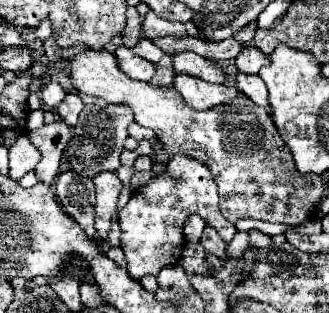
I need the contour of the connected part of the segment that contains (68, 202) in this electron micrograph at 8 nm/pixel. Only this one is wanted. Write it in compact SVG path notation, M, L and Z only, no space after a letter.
M66 170L60 172L54 184L56 196L62 202L64 212L74 218L82 230L86 234L90 234L90 238L94 238L96 230L94 230L94 184L90 178L74 172L74 170Z

